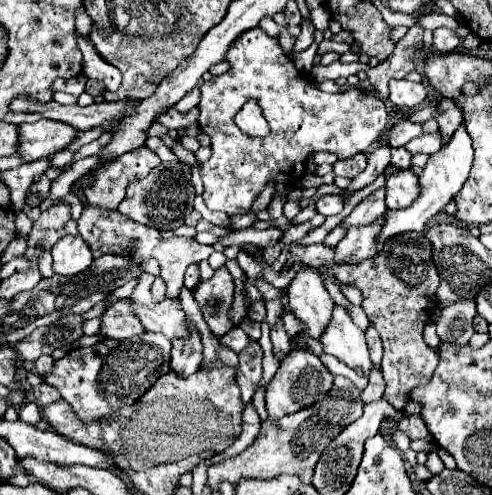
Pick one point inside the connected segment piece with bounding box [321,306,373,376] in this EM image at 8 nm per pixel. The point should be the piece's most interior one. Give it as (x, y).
(344, 340)

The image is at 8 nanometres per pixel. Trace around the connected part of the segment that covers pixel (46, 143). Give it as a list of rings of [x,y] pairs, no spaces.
[[[47,118],[33,124],[19,124],[19,132],[23,140],[23,144],[19,144],[19,154],[27,162],[65,150],[79,134],[77,128]]]

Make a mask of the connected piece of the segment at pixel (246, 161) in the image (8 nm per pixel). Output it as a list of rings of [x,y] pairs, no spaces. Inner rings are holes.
[[[261,28],[243,32],[243,36],[235,40],[231,54],[227,56],[227,62],[231,64],[231,68],[225,74],[215,76],[211,82],[201,86],[201,102],[199,102],[199,110],[201,110],[199,128],[211,138],[211,150],[213,150],[211,158],[199,166],[205,184],[203,200],[211,210],[221,210],[227,216],[247,214],[257,194],[261,194],[269,182],[289,184],[293,180],[301,180],[307,158],[311,154],[331,152],[337,154],[337,158],[351,158],[359,152],[365,152],[375,140],[381,138],[381,134],[387,128],[387,108],[375,94],[357,86],[351,86],[337,94],[321,92],[313,84],[313,80],[307,74],[303,74],[293,64],[293,60],[281,50],[277,40],[269,38]],[[251,98],[259,100],[259,106],[263,108],[263,116],[269,122],[271,132],[265,138],[251,138],[235,126],[233,120],[235,114]]]

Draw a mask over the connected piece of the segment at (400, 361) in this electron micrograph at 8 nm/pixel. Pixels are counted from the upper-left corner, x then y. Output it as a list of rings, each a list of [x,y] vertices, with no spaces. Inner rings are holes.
[[[405,232],[397,234],[383,242],[383,250],[367,258],[359,264],[337,262],[335,248],[327,244],[311,244],[311,246],[295,246],[291,248],[291,256],[287,264],[301,262],[309,266],[327,266],[333,274],[345,282],[353,284],[363,294],[363,310],[383,340],[383,378],[385,378],[385,398],[397,410],[403,410],[407,404],[407,396],[415,386],[427,384],[439,364],[439,354],[425,344],[423,328],[431,320],[433,310],[437,310],[437,288],[439,274],[433,262],[433,246],[427,240],[425,232]]]

